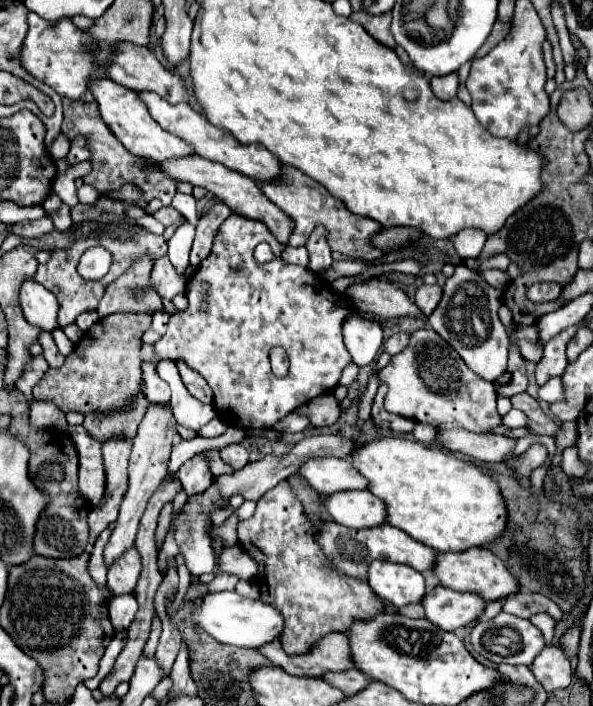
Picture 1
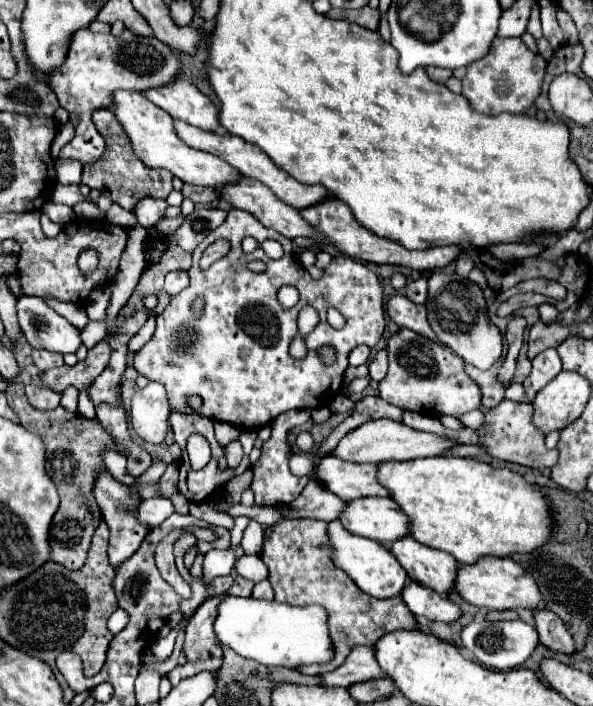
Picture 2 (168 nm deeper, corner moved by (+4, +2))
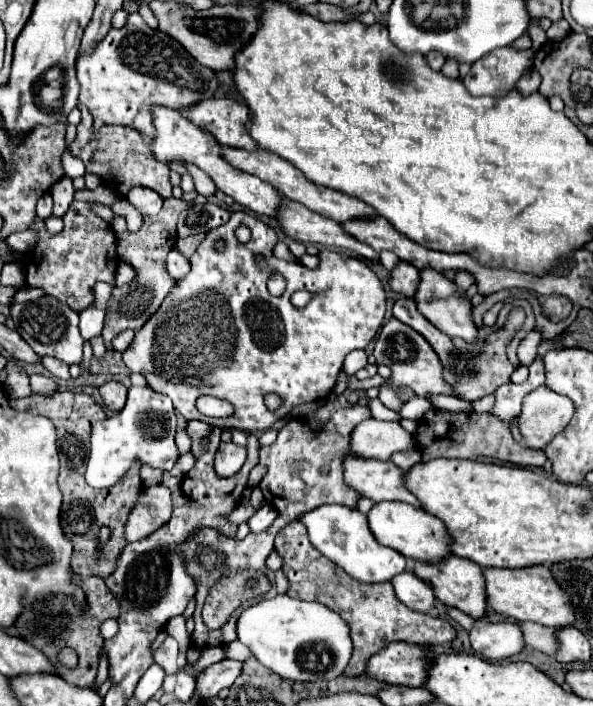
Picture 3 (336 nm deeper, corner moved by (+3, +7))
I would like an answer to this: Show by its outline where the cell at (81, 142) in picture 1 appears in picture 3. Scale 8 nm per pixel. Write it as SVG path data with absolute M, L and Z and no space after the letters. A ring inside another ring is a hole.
M130 13L126 27L110 29L106 39L90 55L80 55L76 69L80 83L78 101L94 115L94 127L108 123L130 125L146 139L156 135L152 107L162 105L182 111L204 99L212 99L218 89L218 79L212 69L194 61L170 35L160 29L150 29L138 13Z

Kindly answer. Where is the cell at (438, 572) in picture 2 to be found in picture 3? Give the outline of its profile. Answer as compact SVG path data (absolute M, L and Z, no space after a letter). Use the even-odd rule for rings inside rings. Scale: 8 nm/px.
M450 555L446 561L438 563L438 565L422 565L416 563L414 565L414 573L434 589L436 599L440 599L444 605L448 607L456 607L462 613L470 615L472 619L482 619L488 613L488 605L486 605L486 581L482 575L482 567L478 567L478 563L458 557L458 555Z

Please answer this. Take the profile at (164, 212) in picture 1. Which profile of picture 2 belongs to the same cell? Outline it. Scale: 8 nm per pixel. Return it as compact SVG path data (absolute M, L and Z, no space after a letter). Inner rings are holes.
M145 198L141 202L137 202L135 206L135 214L137 214L137 220L139 220L139 226L143 228L153 228L157 224L157 220L165 214L165 208L167 208L167 202L165 200L157 200L157 198Z

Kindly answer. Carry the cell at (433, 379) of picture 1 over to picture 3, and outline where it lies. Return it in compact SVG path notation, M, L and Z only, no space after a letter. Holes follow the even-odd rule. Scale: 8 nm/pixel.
M390 319L388 323L382 325L376 345L374 345L374 357L378 365L388 365L392 369L392 377L388 379L388 385L380 389L380 401L392 409L398 411L402 407L402 401L398 401L398 393L394 393L392 387L410 387L418 397L426 397L426 395L436 395L436 393L444 393L450 395L450 385L446 385L442 381L442 363L438 361L438 355L430 349L430 345L426 345L426 339L416 333L412 327L404 325L398 319Z

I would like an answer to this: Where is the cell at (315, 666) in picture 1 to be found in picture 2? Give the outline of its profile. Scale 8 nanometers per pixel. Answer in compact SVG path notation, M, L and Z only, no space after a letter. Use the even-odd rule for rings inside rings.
M353 646L345 662L335 668L333 672L319 674L321 686L351 686L355 682L371 680L371 678L381 678L381 668L377 666L377 660L373 658L371 646Z

